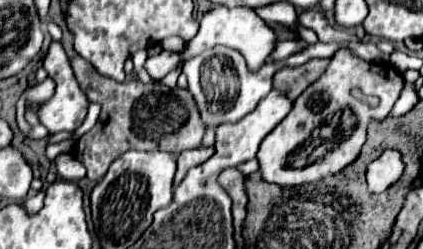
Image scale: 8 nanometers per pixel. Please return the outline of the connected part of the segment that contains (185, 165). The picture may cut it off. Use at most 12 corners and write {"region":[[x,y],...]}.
{"region":[[200,145],[182,151],[174,187],[180,185],[188,169],[204,163],[214,147]]}

